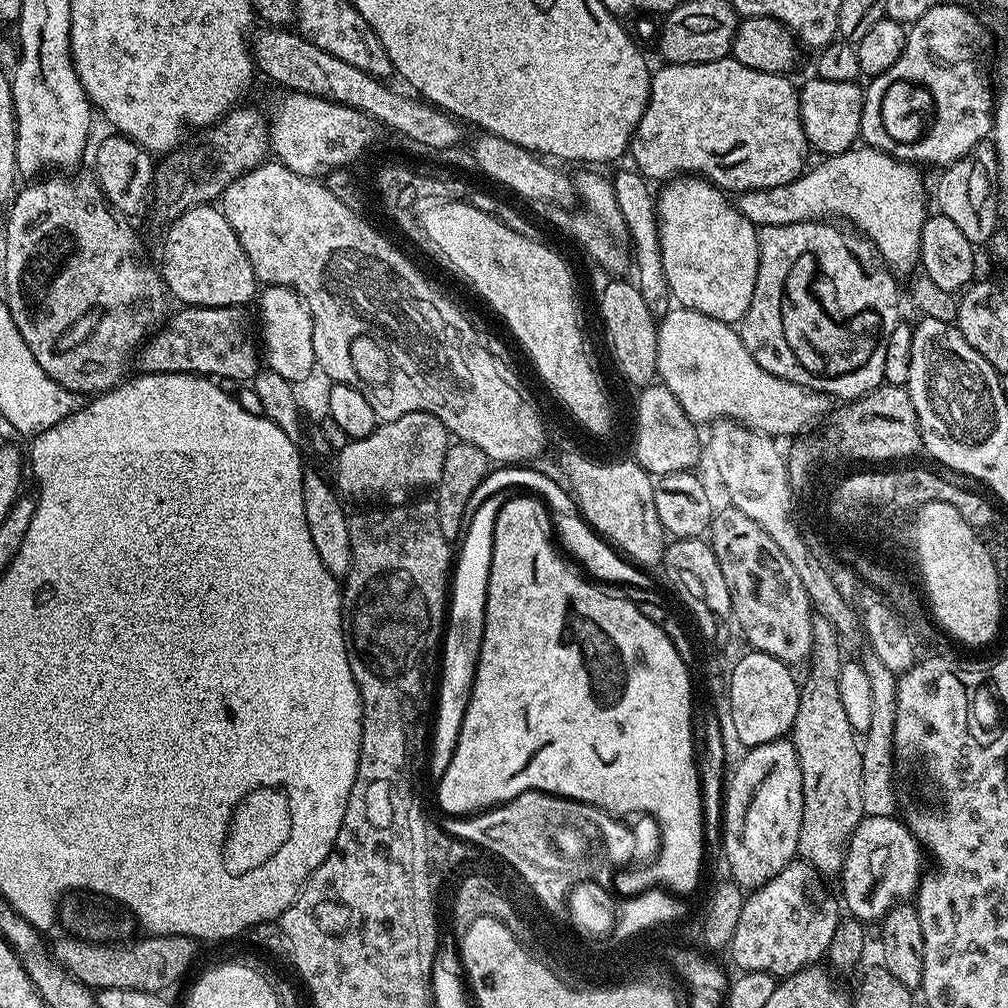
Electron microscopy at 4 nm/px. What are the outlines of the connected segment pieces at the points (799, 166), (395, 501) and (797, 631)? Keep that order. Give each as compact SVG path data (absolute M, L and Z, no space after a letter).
M731 58L715 60L714 62L702 62L701 64L665 63L663 67L652 72L652 92L648 95L648 105L642 114L640 125L636 128L636 135L633 136L630 145L630 156L636 159L637 165L635 164L635 167L645 177L660 176L663 172L670 171L671 168L693 170L695 173L711 180L717 188L727 190L729 193L733 192L732 194L739 194L741 192L762 190L763 188L777 188L783 184L789 184L791 180L796 180L802 175L806 168L804 159L807 158L808 152L810 153L810 145L800 121L800 93L797 85L794 86L788 81L789 77L787 75L779 72L759 72L750 66L742 66L742 62Z
M411 412L397 420L381 423L366 438L349 440L345 448L339 449L334 488L341 497L349 496L352 500L385 500L383 503L388 506L403 505L411 492L419 488L431 489L440 483L449 443L448 427L429 412Z
M725 506L712 518L710 543L722 566L722 578L730 590L732 615L735 623L744 631L751 647L785 662L800 660L812 651L812 622L814 613L806 590L794 574L786 554L778 550L774 538L749 518L742 510Z

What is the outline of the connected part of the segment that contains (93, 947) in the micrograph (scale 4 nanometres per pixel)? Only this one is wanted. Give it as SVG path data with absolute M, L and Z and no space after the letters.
M160 934L149 937L142 942L134 943L132 949L126 948L127 945L118 942L90 944L72 936L70 938L60 938L55 944L53 942L52 946L60 955L64 967L90 989L141 990L158 994L164 992L164 989L172 985L173 982L178 981L185 974L189 966L193 964L200 946L192 936Z

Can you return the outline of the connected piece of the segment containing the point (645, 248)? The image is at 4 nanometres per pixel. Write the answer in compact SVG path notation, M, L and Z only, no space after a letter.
M624 170L613 175L615 197L618 199L619 209L626 218L628 234L632 239L633 259L636 275L636 285L645 305L652 317L657 320L664 318L672 309L671 292L662 269L659 225L656 223L655 197L646 183L647 179L636 170Z

